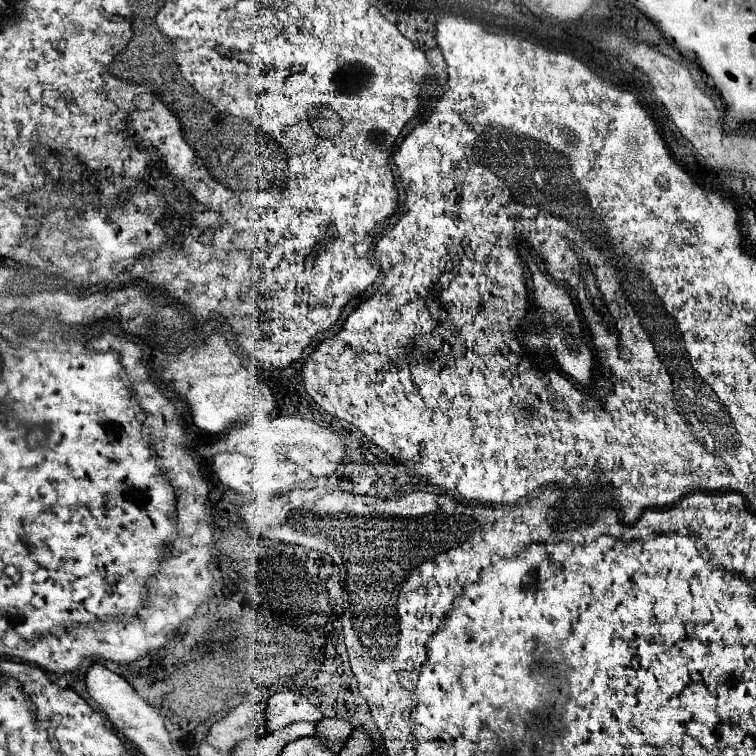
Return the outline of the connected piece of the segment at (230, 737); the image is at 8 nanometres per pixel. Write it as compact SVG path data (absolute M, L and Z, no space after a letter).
M266 700L244 702L228 712L226 718L210 728L208 742L220 750L232 750L240 740L252 736L266 736Z

